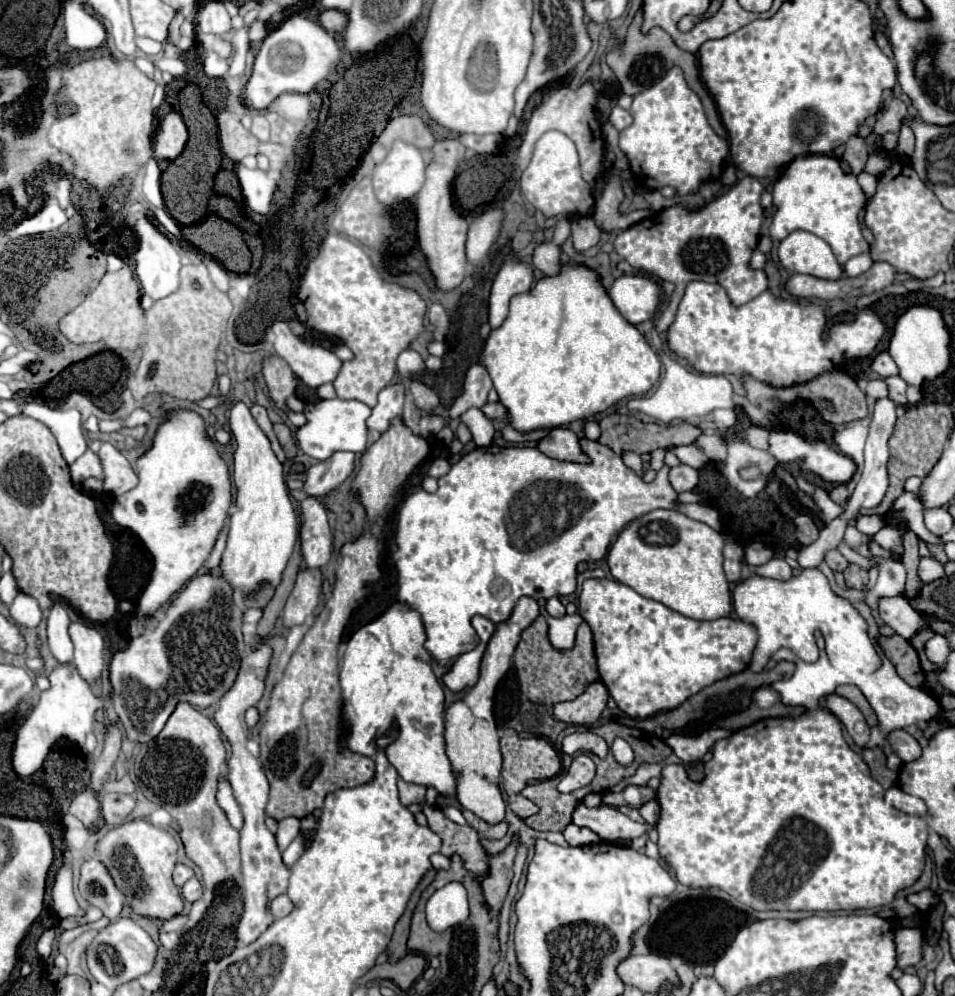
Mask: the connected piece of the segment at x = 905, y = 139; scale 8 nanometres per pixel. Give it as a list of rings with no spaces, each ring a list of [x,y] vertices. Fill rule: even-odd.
[[[905,123],[905,125],[901,127],[901,133],[899,133],[899,143],[897,143],[897,149],[899,149],[905,157],[909,157],[909,155],[913,153],[913,143],[915,143],[913,129]]]

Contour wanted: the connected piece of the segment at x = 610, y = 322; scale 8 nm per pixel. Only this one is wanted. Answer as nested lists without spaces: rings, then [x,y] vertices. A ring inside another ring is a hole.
[[[561,263],[561,269],[557,275],[553,277],[541,277],[535,281],[535,285],[531,287],[531,291],[527,293],[519,293],[511,299],[511,309],[509,309],[509,315],[507,319],[503,321],[501,327],[493,329],[489,333],[489,339],[485,341],[485,349],[483,349],[483,365],[487,367],[491,379],[493,379],[493,387],[497,389],[499,393],[499,401],[509,409],[511,413],[511,427],[517,429],[517,431],[535,431],[535,429],[549,429],[549,427],[559,427],[559,425],[565,425],[565,423],[571,423],[571,421],[577,421],[577,419],[585,419],[587,415],[593,415],[593,413],[601,413],[605,411],[607,407],[611,407],[613,403],[621,401],[623,397],[629,397],[629,395],[643,395],[647,393],[655,381],[659,379],[661,375],[661,363],[659,363],[659,357],[655,355],[655,351],[647,345],[645,337],[637,331],[635,325],[631,325],[621,313],[619,309],[615,307],[615,303],[611,301],[607,289],[603,287],[601,283],[601,277],[595,269],[583,265],[583,263]]]

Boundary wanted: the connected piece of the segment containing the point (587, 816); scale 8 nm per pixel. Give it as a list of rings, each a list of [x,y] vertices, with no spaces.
[[[583,803],[577,805],[573,813],[573,823],[589,827],[595,831],[603,841],[617,841],[617,839],[635,839],[652,828],[648,823],[637,823],[625,817],[615,807],[595,807],[587,809]]]

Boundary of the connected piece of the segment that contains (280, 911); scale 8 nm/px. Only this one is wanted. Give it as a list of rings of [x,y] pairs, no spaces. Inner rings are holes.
[[[279,895],[271,901],[271,913],[275,917],[285,917],[293,911],[293,901],[287,897],[287,895]]]

